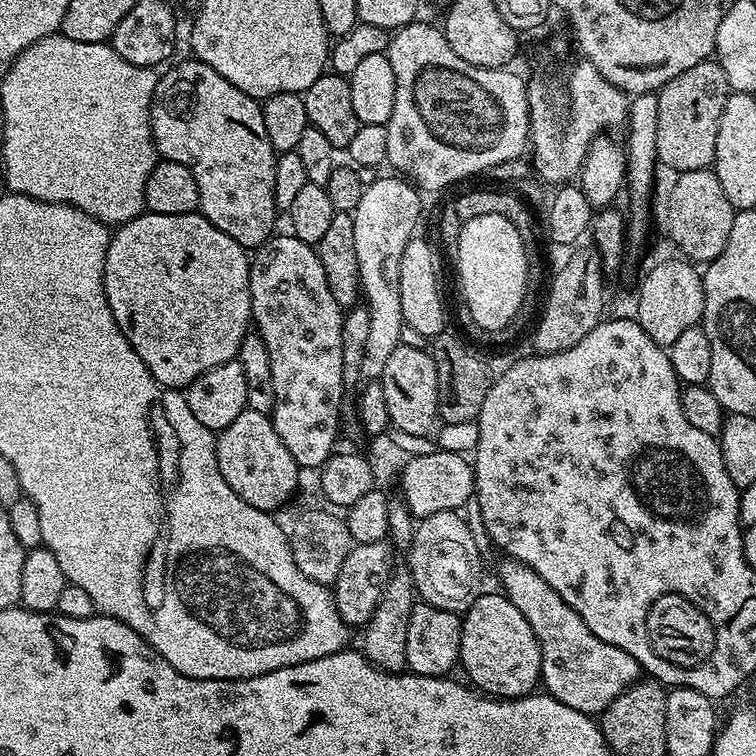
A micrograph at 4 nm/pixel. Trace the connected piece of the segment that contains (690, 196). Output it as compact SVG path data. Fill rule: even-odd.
M712 168L690 170L679 173L675 177L672 189L668 192L668 236L676 243L676 248L681 257L695 262L697 265L707 265L709 260L718 258L722 250L726 250L726 238L730 238L730 226L734 222L737 209L732 207L730 198L726 198L722 190L722 182L718 182Z

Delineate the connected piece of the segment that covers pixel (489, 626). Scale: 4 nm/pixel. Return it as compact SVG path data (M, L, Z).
M499 591L476 597L460 622L459 667L481 693L493 698L515 698L537 691L540 678L540 647L530 622Z

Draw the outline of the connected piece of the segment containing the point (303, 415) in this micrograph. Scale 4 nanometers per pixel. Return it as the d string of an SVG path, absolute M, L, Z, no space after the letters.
M291 234L280 235L255 249L248 265L251 323L270 354L276 399L270 413L274 430L300 469L318 470L337 447L336 435L342 429L344 312L330 295L326 270L322 270L315 247Z

